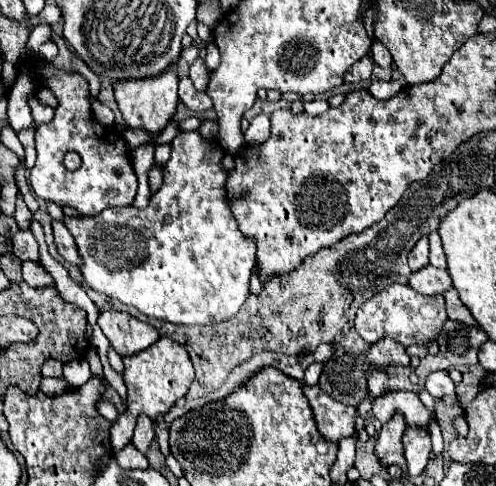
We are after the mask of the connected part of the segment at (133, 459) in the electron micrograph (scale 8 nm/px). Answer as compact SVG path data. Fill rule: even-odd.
M131 443L125 447L125 449L121 449L121 451L117 451L115 453L115 459L117 459L117 465L121 467L121 469L147 469L149 467L149 463L147 463L147 457L143 455L143 453L139 453Z

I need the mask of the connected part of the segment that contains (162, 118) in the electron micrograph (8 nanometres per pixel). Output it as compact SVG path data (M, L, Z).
M175 63L171 67L167 67L163 73L155 75L155 77L115 83L113 85L115 99L117 99L119 111L123 113L123 119L127 121L127 125L129 127L145 127L147 131L157 135L167 125L167 121L171 119L171 115L175 113L175 107L179 103L177 83L179 83L179 77L177 77L177 65Z

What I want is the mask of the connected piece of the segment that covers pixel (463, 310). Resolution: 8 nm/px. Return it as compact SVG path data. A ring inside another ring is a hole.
M449 289L445 293L445 301L447 301L447 315L449 315L449 319L455 319L457 323L465 323L465 325L477 325L477 321L469 313L469 309L461 303L461 299L459 299L455 289Z

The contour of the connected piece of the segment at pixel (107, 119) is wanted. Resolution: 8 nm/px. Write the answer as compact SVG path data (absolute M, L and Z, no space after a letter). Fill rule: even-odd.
M91 99L91 109L93 109L93 115L95 115L98 123L105 125L105 127L111 127L111 125L113 125L115 116L107 105L99 103L97 99Z

